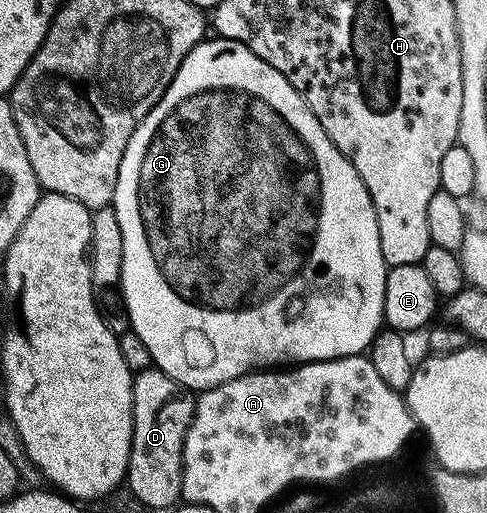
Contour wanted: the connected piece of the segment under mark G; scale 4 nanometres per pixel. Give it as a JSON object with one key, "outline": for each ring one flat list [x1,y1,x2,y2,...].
{"outline":[[214,36,199,42,184,56,164,96,138,121,128,148,124,148,112,205,124,236,120,293,130,318,130,330,148,348,153,365,181,386,189,386,191,391,209,390,242,374,267,368,362,354,369,351,378,331,383,329,388,267,380,252,380,228,364,180,360,180,356,168,332,144,324,128,320,128,320,120,312,116,300,92,276,68,236,40]]}

